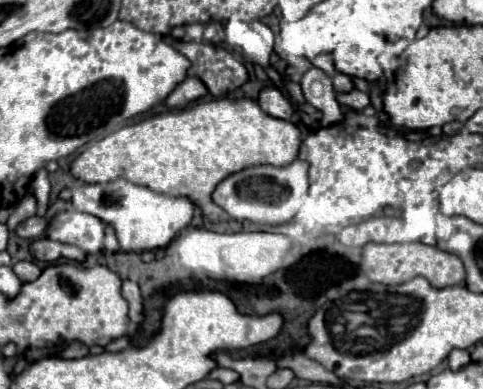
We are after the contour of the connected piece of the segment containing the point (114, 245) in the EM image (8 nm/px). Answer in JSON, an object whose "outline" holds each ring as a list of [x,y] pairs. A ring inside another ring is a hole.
{"outline":[[[105,224],[105,232],[103,233],[105,233],[105,251],[118,252],[119,242],[112,226]]]}

